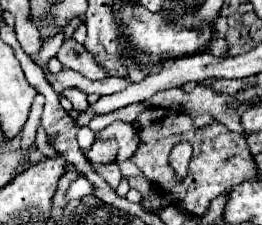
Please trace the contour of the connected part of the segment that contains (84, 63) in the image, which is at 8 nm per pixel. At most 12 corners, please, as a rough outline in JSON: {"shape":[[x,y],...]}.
{"shape":[[65,40],[57,60],[89,80],[103,80],[107,70],[83,44]]}

